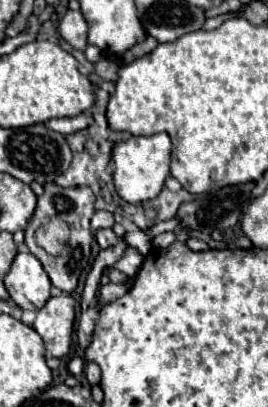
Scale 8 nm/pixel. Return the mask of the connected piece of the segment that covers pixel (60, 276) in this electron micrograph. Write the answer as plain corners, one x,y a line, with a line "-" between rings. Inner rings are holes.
46,183
44,185
44,195
38,197
38,205
34,209
32,219
28,221
26,227
26,245
30,249
32,255
38,257
38,261
42,263
44,271
48,273
50,281
54,287
58,287
64,293
72,293
80,281
80,275
88,269
90,265
90,245
94,241
94,235
90,231
90,219
94,215
94,193
88,187
72,187
72,189
64,189
58,187
54,183
-
44,215
58,215
60,219
64,219
70,225
70,249
58,257
48,255
46,251
42,251
42,247
36,245
34,241
34,231
40,227
40,223
44,221

